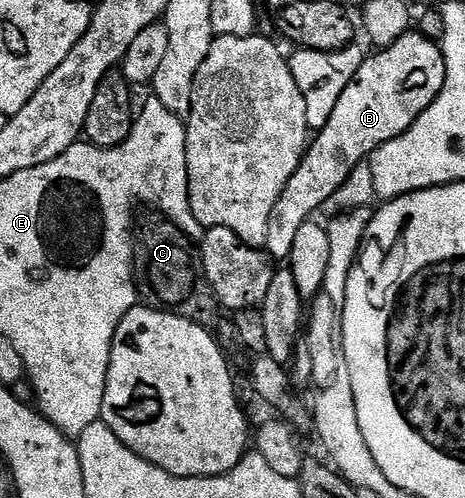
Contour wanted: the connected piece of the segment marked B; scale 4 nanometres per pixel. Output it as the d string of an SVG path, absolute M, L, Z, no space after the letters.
M418 30L407 32L406 36L400 38L400 42L396 42L391 48L383 48L373 54L367 55L360 70L356 70L352 82L344 86L344 94L340 94L340 102L336 102L336 110L332 110L332 118L328 118L324 127L317 129L316 135L309 141L296 174L288 178L288 186L284 186L284 194L280 194L280 202L272 206L264 251L275 262L280 260L279 256L290 257L292 240L296 238L300 226L304 226L304 222L315 215L314 211L317 213L322 204L328 202L328 198L332 198L332 194L336 194L340 186L344 186L348 174L352 174L352 170L356 170L356 166L363 163L377 148L384 146L384 142L392 142L392 138L404 134L414 125L416 118L420 118L420 114L428 110L428 106L437 98L444 86L446 60L442 57L442 49Z

